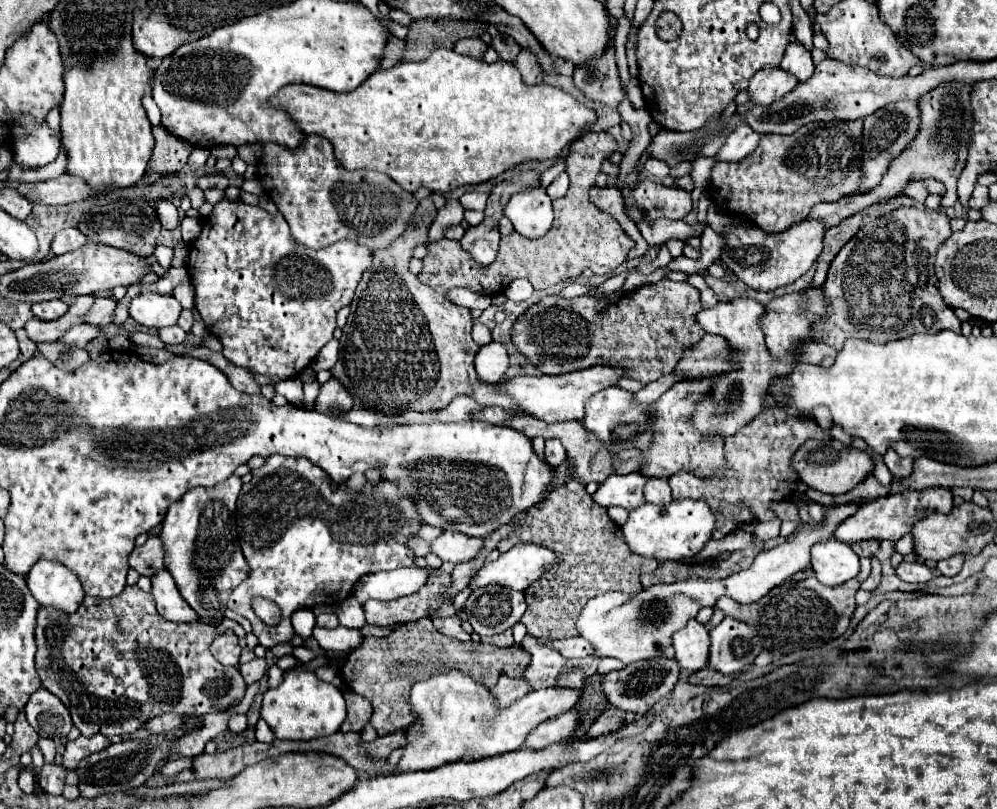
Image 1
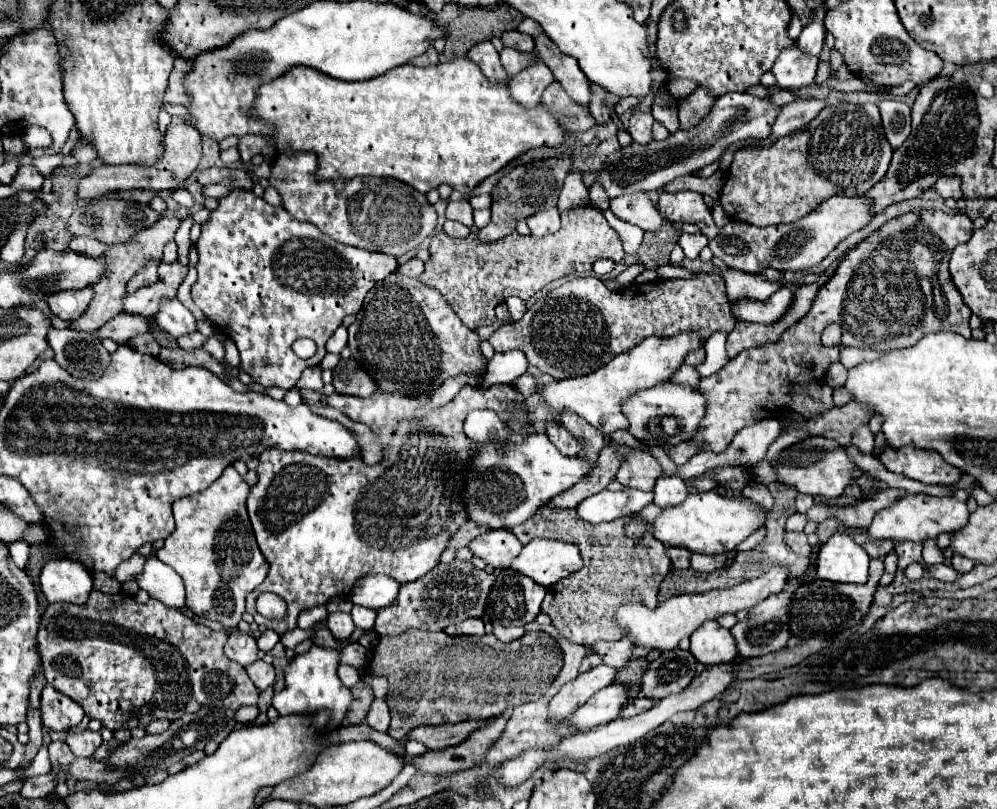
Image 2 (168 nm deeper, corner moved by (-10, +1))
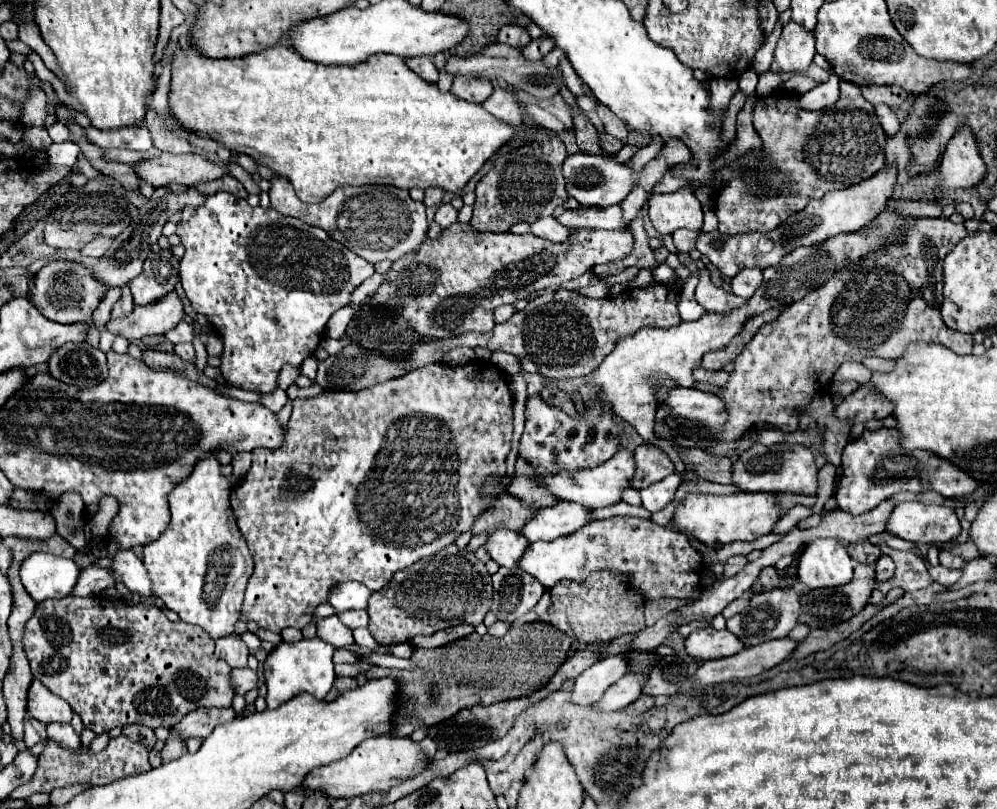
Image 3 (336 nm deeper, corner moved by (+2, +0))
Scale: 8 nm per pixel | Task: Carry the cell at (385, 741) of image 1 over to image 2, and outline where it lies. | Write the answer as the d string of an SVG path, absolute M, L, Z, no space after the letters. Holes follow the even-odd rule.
M459 722L459 724L441 724L441 726L417 726L409 730L405 742L417 740L425 744L429 750L441 750L447 746L455 746L463 742L469 732L483 726L483 722Z

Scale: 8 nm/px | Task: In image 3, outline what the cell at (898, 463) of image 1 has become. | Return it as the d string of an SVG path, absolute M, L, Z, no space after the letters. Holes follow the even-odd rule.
M877 429L863 431L859 439L847 443L843 451L843 477L837 485L835 499L841 511L851 515L867 513L875 509L881 501L893 497L899 491L937 491L945 497L963 497L977 489L977 481L969 477L963 469L957 469L951 461L937 457L927 451L905 451L901 449L901 433L897 429Z

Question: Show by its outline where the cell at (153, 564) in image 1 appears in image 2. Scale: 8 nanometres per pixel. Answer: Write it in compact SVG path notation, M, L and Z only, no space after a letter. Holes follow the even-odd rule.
M135 552L135 554L133 554L129 560L125 560L125 562L123 562L123 564L117 568L117 572L115 572L117 580L119 580L119 582L135 580L135 578L141 574L141 568L143 568L145 560L147 560L147 556L143 556L143 554Z

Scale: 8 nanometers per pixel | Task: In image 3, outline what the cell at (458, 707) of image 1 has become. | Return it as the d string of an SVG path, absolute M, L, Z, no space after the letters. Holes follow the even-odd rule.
M609 655L581 673L575 681L575 689L571 693L573 703L579 705L595 705L601 695L609 689L609 685L617 683L627 673L627 657L625 655Z

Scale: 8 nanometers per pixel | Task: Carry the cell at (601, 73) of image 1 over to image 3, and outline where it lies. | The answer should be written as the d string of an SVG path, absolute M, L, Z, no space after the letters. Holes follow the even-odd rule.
M601 133L599 139L601 139L601 147L603 147L607 153L619 153L619 151L623 149L623 145L625 145L623 141L619 141L619 139L615 139L615 137L607 135L607 133Z

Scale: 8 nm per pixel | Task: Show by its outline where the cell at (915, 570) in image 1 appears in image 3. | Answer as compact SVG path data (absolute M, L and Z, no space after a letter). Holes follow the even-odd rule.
M937 565L937 567L931 567L929 569L929 575L943 587L951 587L955 585L959 579L961 579L961 571L951 571L951 569L945 569L943 565Z

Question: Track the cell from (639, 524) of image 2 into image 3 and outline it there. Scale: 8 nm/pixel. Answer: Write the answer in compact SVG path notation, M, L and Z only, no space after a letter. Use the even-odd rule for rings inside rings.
M611 517L593 521L577 533L569 533L569 537L531 543L519 567L539 579L547 589L561 583L561 579L581 583L591 571L611 571L631 581L629 585L637 589L645 601L653 601L657 597L693 597L693 591L699 589L703 557L691 547L689 539L673 527L661 527L637 517Z

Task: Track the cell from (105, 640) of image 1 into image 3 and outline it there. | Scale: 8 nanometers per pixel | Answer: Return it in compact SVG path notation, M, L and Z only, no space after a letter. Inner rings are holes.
M65 597L65 599L47 599L43 603L37 605L35 609L35 615L27 621L25 625L25 641L23 641L23 647L25 647L25 653L27 653L27 659L31 663L31 671L33 671L33 677L39 679L49 691L53 691L55 695L63 697L73 713L77 713L81 719L83 719L83 725L91 731L95 731L97 735L101 733L109 733L113 727L123 727L123 725L129 725L129 723L139 723L139 725L147 725L149 729L157 729L157 727L175 727L189 711L193 709L199 709L199 707L229 707L233 697L235 697L235 691L229 683L229 673L231 673L231 667L221 661L221 659L215 659L215 641L209 639L209 635L197 627L197 625L189 625L189 623L183 623L183 621L169 621L165 617L165 613L151 605L151 603L139 603L139 605L127 605L123 599L115 599L115 601L109 601L105 597Z

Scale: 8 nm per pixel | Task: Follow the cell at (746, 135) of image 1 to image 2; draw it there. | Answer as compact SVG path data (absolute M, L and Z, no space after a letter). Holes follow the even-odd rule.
M797 100L787 104L779 118L775 120L769 138L771 140L779 140L791 132L797 132L799 128L803 128L805 124L809 124L819 112L823 110L823 102L821 100Z

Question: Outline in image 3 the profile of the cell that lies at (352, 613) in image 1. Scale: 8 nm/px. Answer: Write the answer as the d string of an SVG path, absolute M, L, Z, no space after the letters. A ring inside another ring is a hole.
M343 611L343 613L339 613L339 619L341 619L349 629L367 627L367 611Z

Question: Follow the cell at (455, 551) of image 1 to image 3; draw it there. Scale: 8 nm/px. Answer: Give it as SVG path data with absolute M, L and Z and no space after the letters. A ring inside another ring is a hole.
M499 529L495 531L489 541L485 543L491 559L495 559L501 567L517 567L517 561L521 559L521 553L529 547L529 541L511 529Z

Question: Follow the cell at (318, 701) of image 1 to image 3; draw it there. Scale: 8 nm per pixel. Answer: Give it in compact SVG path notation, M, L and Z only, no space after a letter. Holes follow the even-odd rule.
M319 637L315 639L301 639L297 643L285 643L281 641L265 659L265 685L267 685L267 707L277 709L285 701L293 699L299 693L309 693L315 699L325 699L329 689L333 687L335 681L335 671L333 671L333 657L335 647L321 641Z

